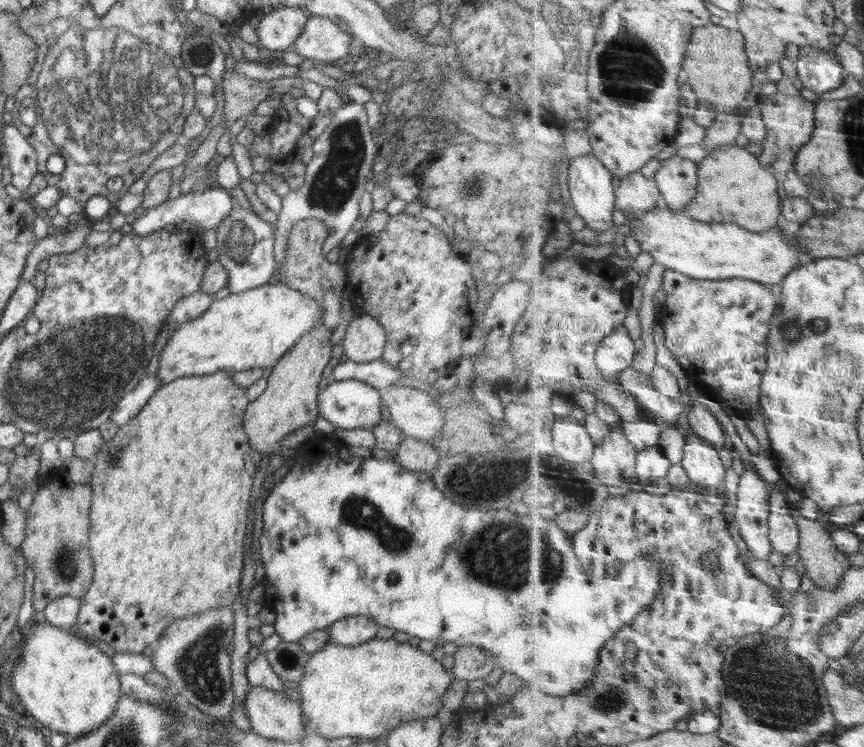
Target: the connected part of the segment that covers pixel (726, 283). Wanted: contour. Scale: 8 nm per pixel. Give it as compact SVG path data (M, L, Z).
M668 269L662 287L666 289L666 316L662 326L665 330L665 345L674 358L683 366L692 383L714 391L714 396L725 406L740 403L743 413L751 409L763 410L763 374L767 371L772 319L779 306L779 299L772 294L769 285L732 278L726 280L694 279L683 272Z

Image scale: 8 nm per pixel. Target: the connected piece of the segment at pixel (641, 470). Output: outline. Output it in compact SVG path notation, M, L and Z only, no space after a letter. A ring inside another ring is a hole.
M659 446L650 447L639 453L636 481L647 486L667 478L672 466L673 462Z

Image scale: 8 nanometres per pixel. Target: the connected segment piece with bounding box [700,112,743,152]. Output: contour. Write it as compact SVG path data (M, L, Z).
M738 112L732 115L720 116L707 130L706 139L700 145L709 152L717 150L725 145L734 145L743 135L743 120Z

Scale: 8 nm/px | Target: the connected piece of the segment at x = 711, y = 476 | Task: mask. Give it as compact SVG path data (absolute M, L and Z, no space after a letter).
M688 434L684 460L681 462L691 479L702 486L717 488L726 480L726 466L718 454L719 448L700 437Z

